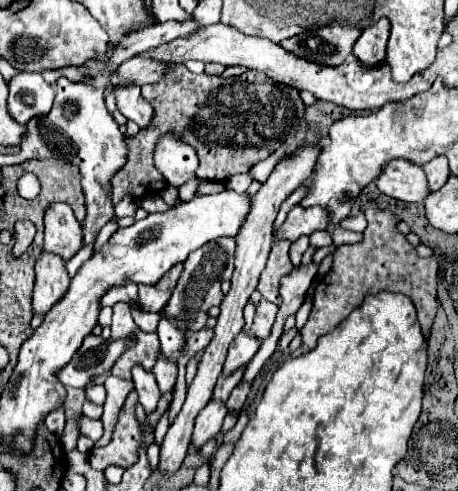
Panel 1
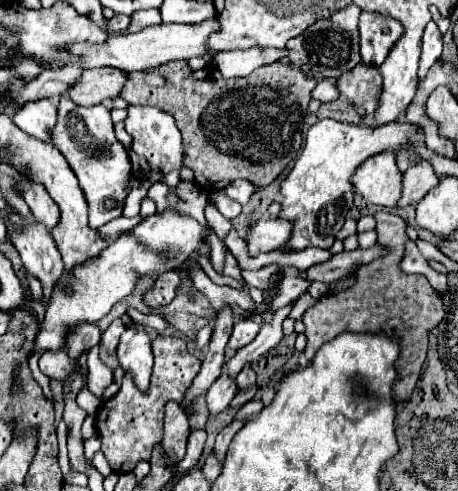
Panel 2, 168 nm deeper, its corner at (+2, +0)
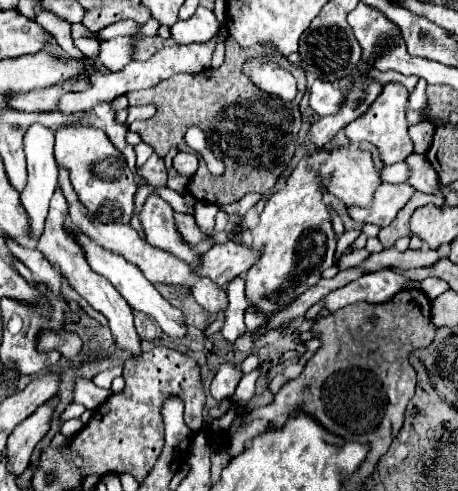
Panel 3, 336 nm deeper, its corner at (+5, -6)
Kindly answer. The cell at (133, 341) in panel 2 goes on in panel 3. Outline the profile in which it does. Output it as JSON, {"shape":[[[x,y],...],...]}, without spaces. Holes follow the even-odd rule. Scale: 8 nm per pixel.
{"shape":[[[55,190],[51,206],[49,206],[49,216],[47,216],[47,222],[45,222],[45,232],[43,232],[41,240],[37,242],[37,250],[41,250],[43,256],[55,268],[61,270],[61,274],[67,278],[71,288],[77,290],[77,294],[81,298],[85,298],[97,312],[101,312],[107,318],[109,328],[111,328],[111,332],[113,332],[113,336],[117,340],[117,346],[125,348],[125,350],[131,350],[133,354],[141,354],[141,340],[139,340],[139,336],[135,332],[133,314],[131,314],[129,304],[119,296],[119,292],[109,284],[109,280],[105,280],[103,276],[97,276],[97,272],[93,272],[89,268],[89,264],[85,262],[85,254],[81,252],[81,248],[77,248],[77,242],[65,230],[61,230],[61,220],[65,220],[65,216],[69,216],[65,196],[63,196],[61,190]]]}

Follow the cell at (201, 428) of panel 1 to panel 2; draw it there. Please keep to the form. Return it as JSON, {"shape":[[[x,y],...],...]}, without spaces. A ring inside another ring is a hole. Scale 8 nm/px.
{"shape":[[[222,374],[208,390],[206,394],[206,408],[210,416],[220,414],[222,410],[228,408],[228,404],[232,402],[232,398],[236,396],[236,382],[232,378],[228,378],[226,374]]]}

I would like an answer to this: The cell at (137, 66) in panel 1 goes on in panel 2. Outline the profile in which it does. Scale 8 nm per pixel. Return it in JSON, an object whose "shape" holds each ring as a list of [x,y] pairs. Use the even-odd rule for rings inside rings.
{"shape":[[[112,66],[92,68],[82,74],[78,86],[72,86],[72,90],[68,90],[68,96],[80,106],[96,106],[104,100],[120,96],[126,80],[128,72],[124,70],[116,70]]]}

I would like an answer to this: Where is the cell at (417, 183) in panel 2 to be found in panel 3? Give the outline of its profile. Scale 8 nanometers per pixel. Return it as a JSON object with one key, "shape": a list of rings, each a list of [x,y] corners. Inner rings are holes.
{"shape":[[[381,184],[375,194],[373,202],[365,208],[361,206],[347,206],[347,214],[361,224],[375,224],[375,226],[387,226],[397,216],[397,212],[405,206],[405,202],[411,198],[415,190],[405,184]]]}

